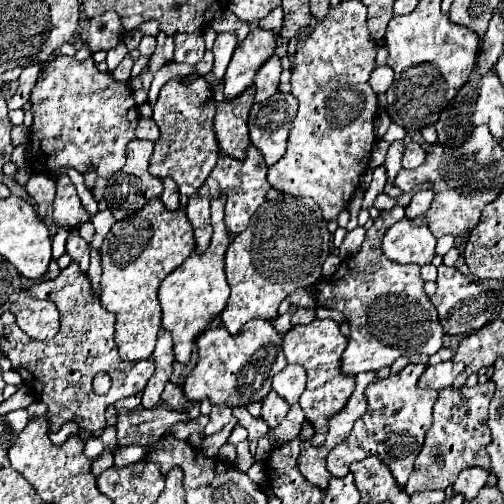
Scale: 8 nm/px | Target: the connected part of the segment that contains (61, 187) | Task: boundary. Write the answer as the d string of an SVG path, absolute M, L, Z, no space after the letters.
M68 176L56 178L56 198L54 198L54 204L52 206L54 206L52 220L54 220L56 226L72 228L76 224L82 224L82 222L88 222L90 220L88 212L80 204L80 198L76 194L76 188L70 182Z

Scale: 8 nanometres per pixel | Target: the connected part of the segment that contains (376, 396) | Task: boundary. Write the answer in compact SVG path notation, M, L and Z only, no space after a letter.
M408 364L402 372L390 374L384 380L376 380L366 390L368 410L354 424L350 436L330 450L328 454L328 470L332 476L346 476L348 466L354 460L364 460L368 456L378 456L394 474L396 482L404 488L412 468L414 458L418 456L418 448L422 448L424 434L432 424L432 406L436 400L436 390L418 388L418 378L424 372L426 364Z

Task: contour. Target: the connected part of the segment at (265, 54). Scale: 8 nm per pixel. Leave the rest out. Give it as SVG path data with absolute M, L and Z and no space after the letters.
M254 28L234 50L234 56L224 74L224 96L236 98L250 84L260 66L274 54L276 36L272 30Z

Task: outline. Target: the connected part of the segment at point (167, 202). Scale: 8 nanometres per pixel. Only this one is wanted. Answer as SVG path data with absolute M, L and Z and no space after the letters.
M164 180L164 192L162 192L160 198L162 198L162 202L164 202L164 206L166 206L168 210L178 210L178 208L180 208L180 206L178 206L180 192L178 192L174 180Z

